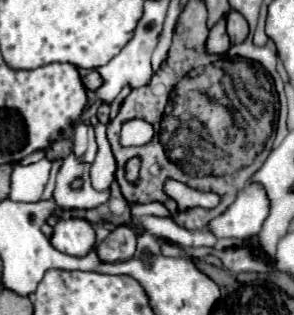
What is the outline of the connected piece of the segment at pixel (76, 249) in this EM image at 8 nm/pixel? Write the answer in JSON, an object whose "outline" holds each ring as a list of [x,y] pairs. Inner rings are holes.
{"outline":[[[60,219],[54,225],[50,243],[62,253],[82,257],[94,247],[96,235],[86,219]]]}

